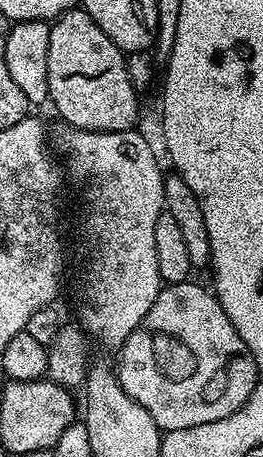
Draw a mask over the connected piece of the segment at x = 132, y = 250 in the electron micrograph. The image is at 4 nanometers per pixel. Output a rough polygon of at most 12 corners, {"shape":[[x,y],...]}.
{"shape":[[62,127],[90,181],[77,324],[121,346],[164,288],[164,172],[137,128]]}

